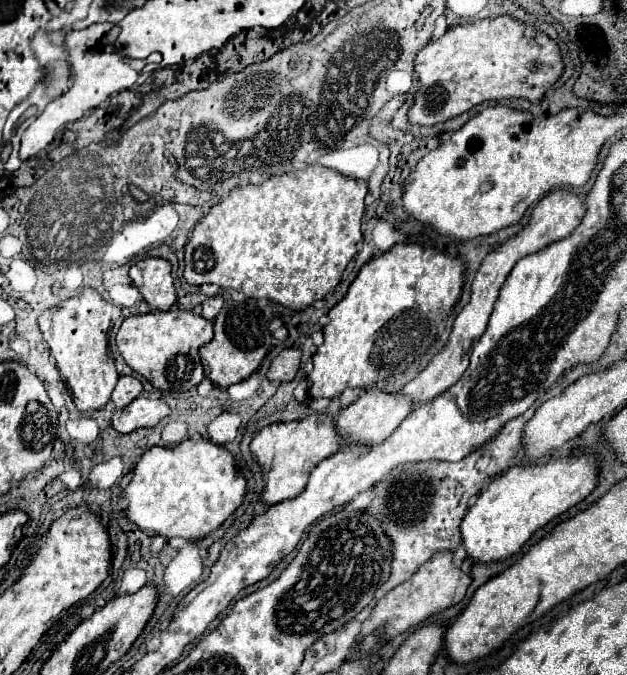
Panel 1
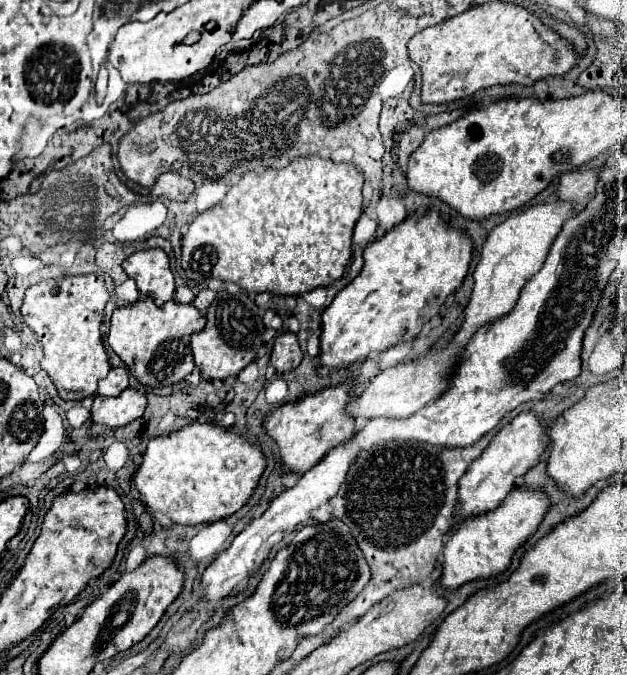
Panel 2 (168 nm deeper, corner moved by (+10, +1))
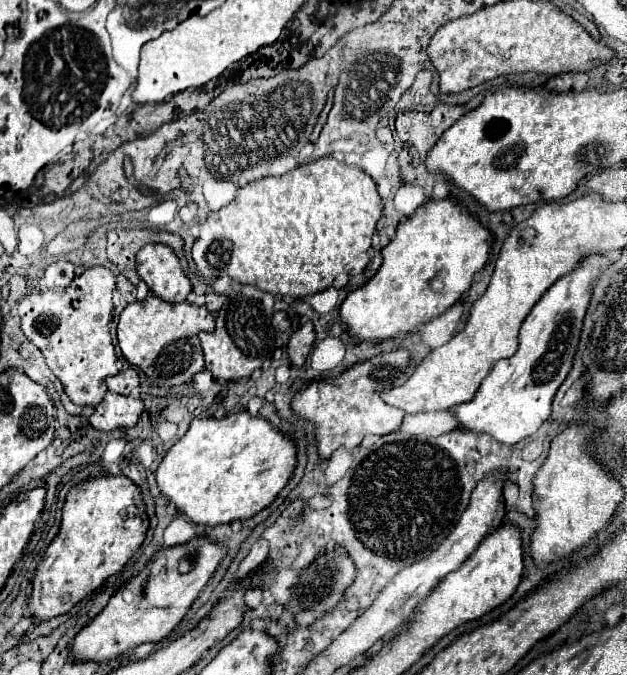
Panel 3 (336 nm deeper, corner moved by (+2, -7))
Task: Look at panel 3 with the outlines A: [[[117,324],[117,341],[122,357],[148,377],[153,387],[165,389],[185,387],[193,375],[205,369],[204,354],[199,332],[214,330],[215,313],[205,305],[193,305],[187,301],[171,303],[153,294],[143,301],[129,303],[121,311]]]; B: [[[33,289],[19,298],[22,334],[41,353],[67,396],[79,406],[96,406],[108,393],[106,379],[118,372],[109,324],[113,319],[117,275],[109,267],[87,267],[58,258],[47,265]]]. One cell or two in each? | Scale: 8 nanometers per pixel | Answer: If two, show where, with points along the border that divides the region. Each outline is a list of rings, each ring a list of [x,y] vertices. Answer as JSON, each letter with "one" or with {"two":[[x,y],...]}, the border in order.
{"A":"one","B":"one"}

